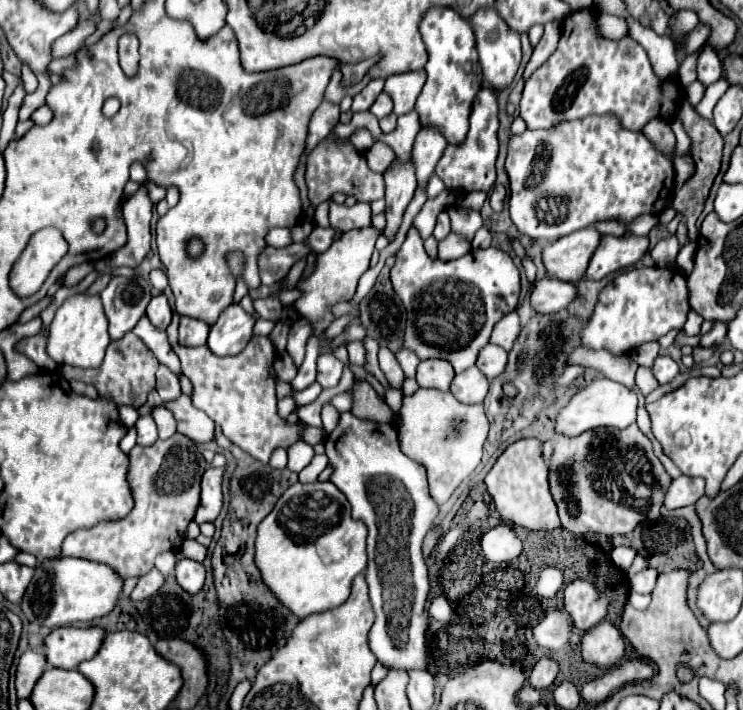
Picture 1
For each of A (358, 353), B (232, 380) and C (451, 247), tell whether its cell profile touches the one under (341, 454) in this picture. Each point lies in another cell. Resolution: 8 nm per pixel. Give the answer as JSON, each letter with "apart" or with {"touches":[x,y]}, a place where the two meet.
{"A":"apart","B":"apart","C":"apart"}

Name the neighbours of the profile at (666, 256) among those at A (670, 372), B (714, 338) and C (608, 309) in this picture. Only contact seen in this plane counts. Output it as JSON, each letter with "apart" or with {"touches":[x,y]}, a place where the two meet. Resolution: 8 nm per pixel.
{"A":"apart","B":"apart","C":{"touches":[664,266]}}

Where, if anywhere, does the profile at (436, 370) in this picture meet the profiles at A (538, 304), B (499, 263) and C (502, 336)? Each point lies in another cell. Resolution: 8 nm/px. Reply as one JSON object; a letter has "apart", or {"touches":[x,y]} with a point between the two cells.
{"A":"apart","B":{"touches":[442,359]},"C":"apart"}

